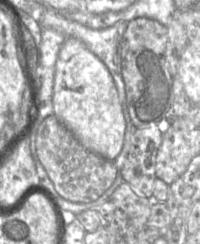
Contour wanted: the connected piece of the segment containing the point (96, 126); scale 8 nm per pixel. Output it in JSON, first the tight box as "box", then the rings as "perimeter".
{"box":[52,38,127,160],"perimeter":[[[65,38],[59,50],[52,103],[54,115],[86,149],[108,160],[121,153],[127,123],[116,85],[107,66],[76,38]]]}

